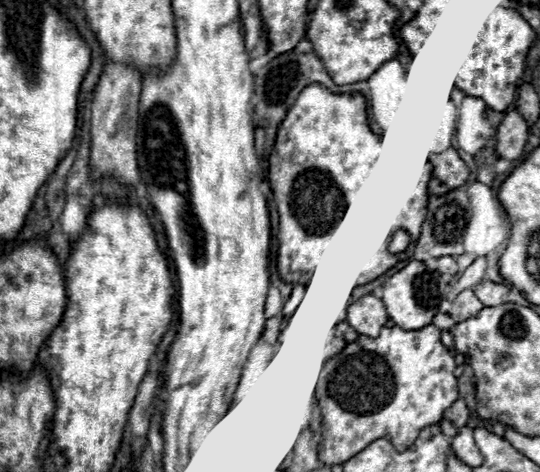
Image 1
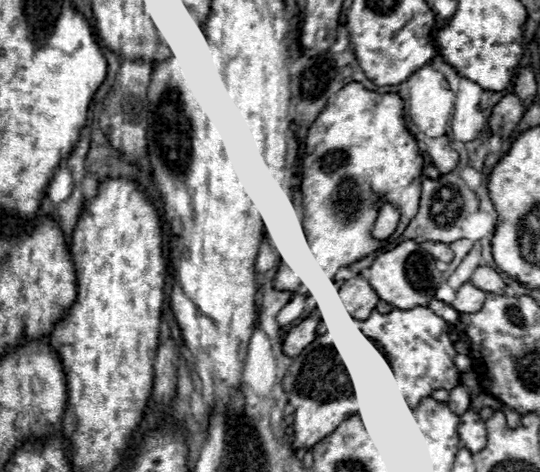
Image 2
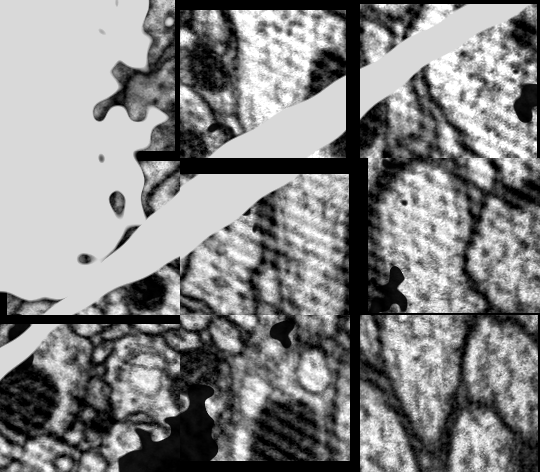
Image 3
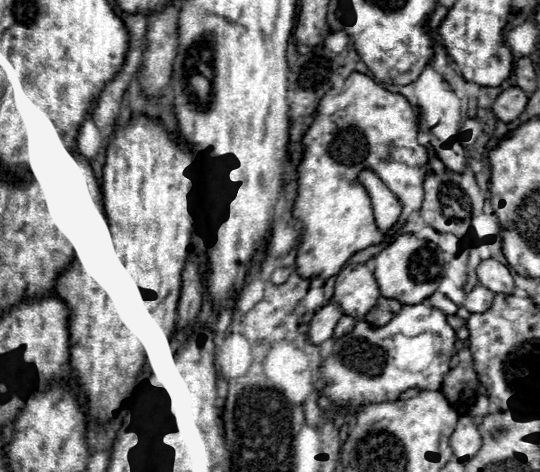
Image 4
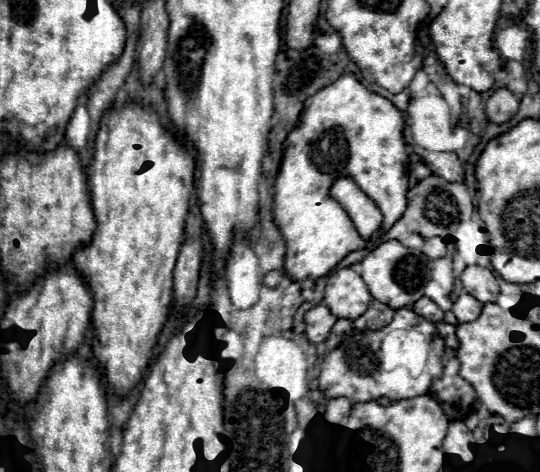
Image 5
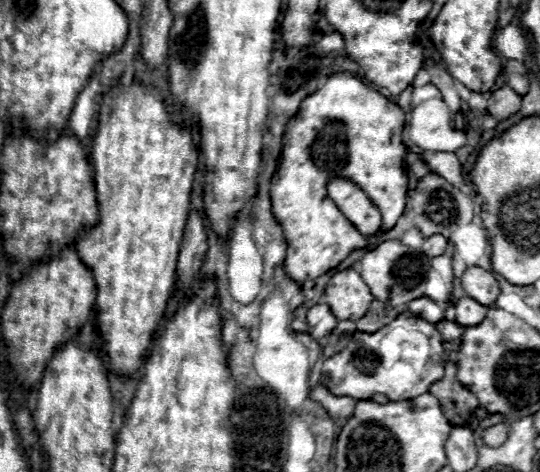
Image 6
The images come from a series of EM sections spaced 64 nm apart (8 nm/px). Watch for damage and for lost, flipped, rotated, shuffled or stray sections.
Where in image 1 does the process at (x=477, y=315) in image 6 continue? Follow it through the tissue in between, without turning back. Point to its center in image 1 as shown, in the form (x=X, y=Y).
(x=466, y=307)

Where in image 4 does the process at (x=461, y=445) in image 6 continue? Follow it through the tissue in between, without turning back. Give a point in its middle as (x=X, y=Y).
(x=466, y=441)

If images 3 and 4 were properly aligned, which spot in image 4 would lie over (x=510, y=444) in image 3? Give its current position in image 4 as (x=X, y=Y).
(x=12, y=446)

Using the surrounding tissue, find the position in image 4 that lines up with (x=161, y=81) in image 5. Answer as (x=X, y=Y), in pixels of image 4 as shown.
(x=171, y=76)

